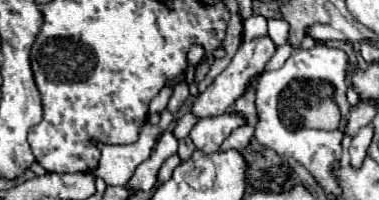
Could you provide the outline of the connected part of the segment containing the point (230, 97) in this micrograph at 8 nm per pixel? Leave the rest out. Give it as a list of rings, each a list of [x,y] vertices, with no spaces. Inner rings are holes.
[[[268,36],[250,40],[250,42],[242,42],[242,46],[240,46],[240,50],[236,52],[236,56],[232,58],[230,66],[228,66],[222,74],[218,74],[218,76],[214,78],[214,82],[212,82],[204,92],[200,92],[200,94],[194,98],[194,102],[192,102],[192,106],[190,106],[190,112],[192,112],[196,118],[200,118],[200,120],[202,120],[202,118],[208,118],[208,116],[220,116],[220,114],[224,114],[224,112],[244,94],[246,84],[248,84],[256,74],[260,74],[260,72],[264,70],[266,62],[274,56],[274,52],[276,52],[276,46],[274,46],[274,42],[272,42]]]

